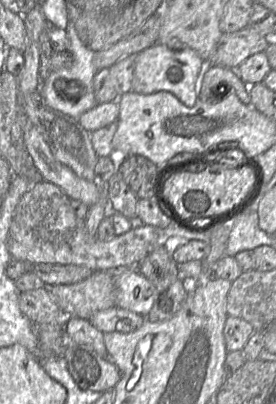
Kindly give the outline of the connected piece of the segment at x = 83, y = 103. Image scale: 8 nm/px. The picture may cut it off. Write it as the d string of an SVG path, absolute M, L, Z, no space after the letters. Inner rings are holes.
M69 20L67 28L65 29L69 39L69 51L73 56L71 66L59 70L51 71L48 77L42 82L40 86L40 94L45 103L50 108L57 110L63 114L69 115L78 119L84 112L93 108L97 103L93 92L93 78L97 70L93 64L95 52L87 48L79 39L73 23ZM63 88L62 96L68 100L75 100L68 102L60 96L60 89ZM76 92L80 94L77 95Z

